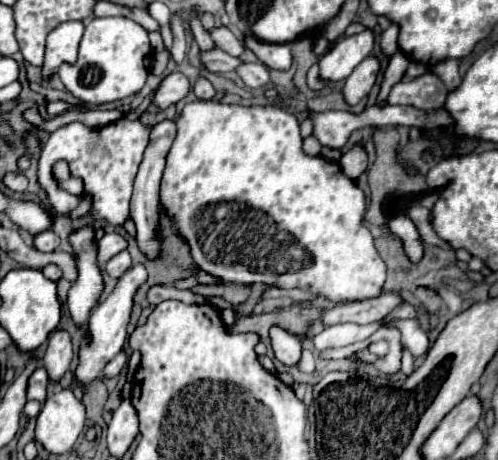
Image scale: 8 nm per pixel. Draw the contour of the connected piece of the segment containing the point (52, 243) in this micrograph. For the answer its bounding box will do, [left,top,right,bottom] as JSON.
[34,232,60,252]

